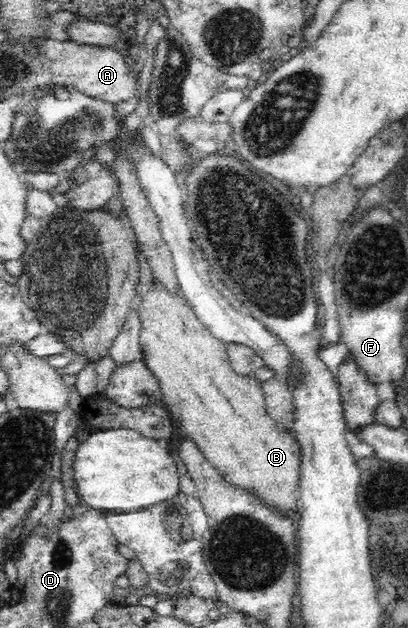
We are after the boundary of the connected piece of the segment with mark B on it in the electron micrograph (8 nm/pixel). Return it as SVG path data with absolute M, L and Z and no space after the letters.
M116 155L112 164L121 191L118 199L129 214L129 220L137 236L141 251L147 259L156 280L140 289L137 297L141 297L141 353L145 354L147 366L151 368L155 378L159 380L162 390L160 402L172 415L172 419L178 426L183 427L187 439L193 440L198 450L207 458L207 462L215 467L225 483L230 483L236 489L242 489L254 497L256 501L270 507L274 513L282 513L293 517L297 511L297 489L301 478L301 446L293 439L292 430L285 430L267 414L264 394L261 388L262 382L253 375L241 375L230 364L230 359L225 343L217 339L200 317L192 310L193 303L186 299L182 293L179 280L177 279L176 267L169 247L163 239L160 222L154 210L141 189L138 177L134 173L134 167L128 157Z

